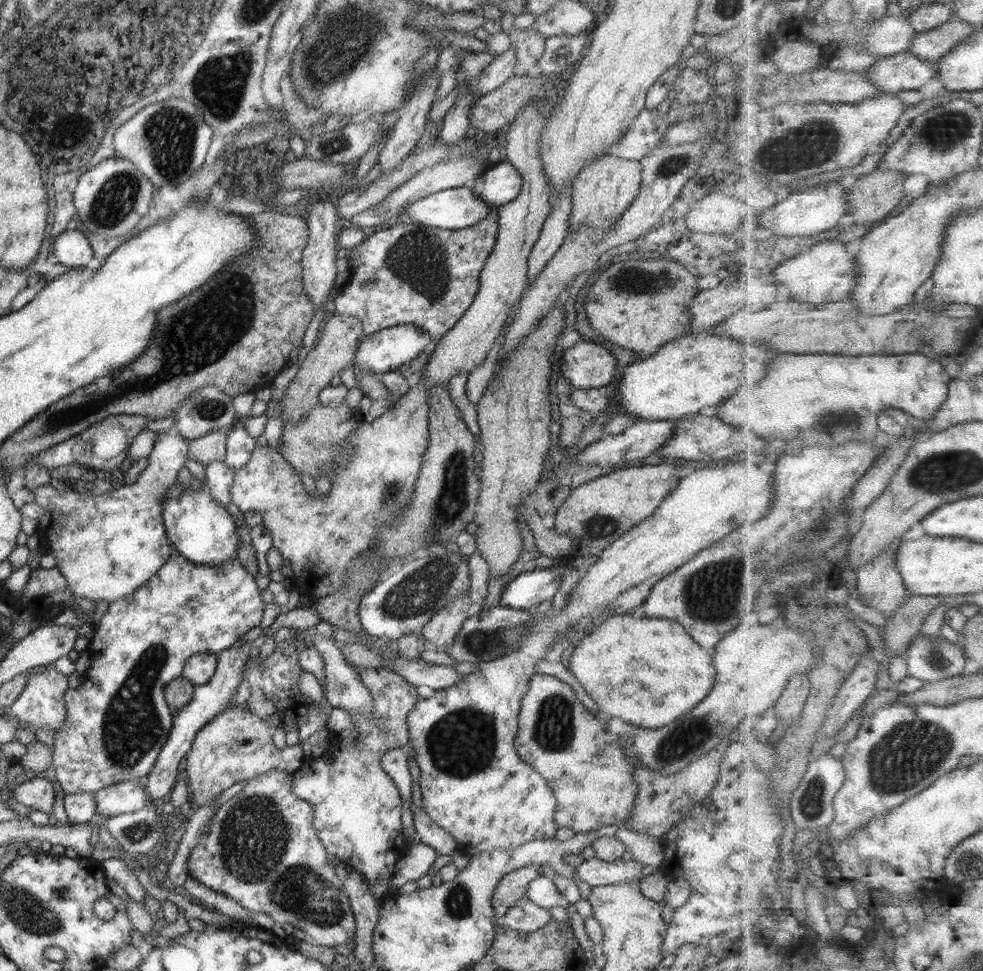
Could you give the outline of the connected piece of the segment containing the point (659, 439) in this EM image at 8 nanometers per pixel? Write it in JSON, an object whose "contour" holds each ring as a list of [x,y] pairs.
{"contour":[[[672,419],[662,420],[637,420],[635,423],[629,424],[626,429],[619,434],[603,434],[600,440],[596,440],[594,444],[584,448],[580,454],[576,455],[577,464],[579,466],[612,466],[616,462],[628,462],[628,460],[636,460],[636,458],[646,458],[656,454],[658,448],[662,448],[674,434],[676,421]]]}

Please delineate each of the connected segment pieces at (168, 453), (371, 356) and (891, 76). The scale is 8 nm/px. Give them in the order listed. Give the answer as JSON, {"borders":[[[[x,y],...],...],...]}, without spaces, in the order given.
{"borders":[[[[172,429],[158,433],[156,444],[147,456],[148,465],[133,484],[124,484],[99,495],[82,494],[70,489],[59,491],[52,485],[42,485],[33,490],[33,503],[46,512],[37,520],[39,526],[36,534],[41,540],[40,547],[46,548],[56,557],[55,567],[62,572],[74,596],[91,600],[95,605],[99,602],[115,602],[131,596],[138,588],[147,584],[168,562],[175,549],[170,544],[162,523],[162,502],[168,488],[178,482],[178,470],[186,466],[187,454],[188,441]]],[[[412,324],[396,325],[392,328],[385,328],[364,335],[364,338],[360,339],[360,346],[356,349],[353,363],[355,367],[364,368],[378,375],[394,372],[400,367],[407,366],[411,360],[414,360],[424,350],[430,349],[431,342],[432,338],[430,338],[428,332],[424,332],[424,330],[420,330]]],[[[901,52],[884,57],[866,70],[866,75],[882,91],[897,94],[902,90],[920,90],[938,77],[937,63],[912,53]]]]}

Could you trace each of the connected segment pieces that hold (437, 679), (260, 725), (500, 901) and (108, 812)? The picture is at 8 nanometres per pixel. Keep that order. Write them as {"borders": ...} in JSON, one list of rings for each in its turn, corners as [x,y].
{"borders":[[[[401,655],[393,663],[392,669],[404,677],[414,686],[430,686],[438,691],[442,688],[450,688],[464,680],[464,675],[459,674],[454,667],[426,664],[422,659],[412,661]]],[[[227,708],[209,721],[192,742],[186,754],[186,774],[190,785],[189,803],[195,806],[210,805],[223,790],[236,782],[250,780],[274,768],[294,775],[302,768],[303,749],[300,746],[286,746],[278,749],[272,741],[268,726],[244,708]]],[[[530,865],[503,876],[492,894],[492,909],[496,917],[504,915],[518,902],[518,899],[524,897],[530,882],[541,875],[543,875],[542,865]]],[[[124,781],[102,788],[96,795],[96,813],[112,817],[140,810],[145,804],[144,781]]]]}

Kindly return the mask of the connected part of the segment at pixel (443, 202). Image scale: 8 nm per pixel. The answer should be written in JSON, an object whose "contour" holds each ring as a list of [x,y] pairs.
{"contour":[[[462,186],[435,192],[410,203],[403,219],[428,227],[458,230],[479,223],[491,211],[497,210],[480,200],[471,186]]]}

